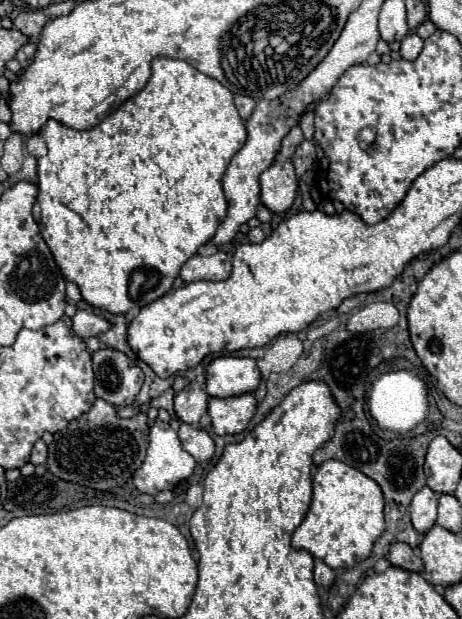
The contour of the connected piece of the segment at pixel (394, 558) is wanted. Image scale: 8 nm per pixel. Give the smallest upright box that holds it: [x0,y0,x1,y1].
[387,543,423,573]

